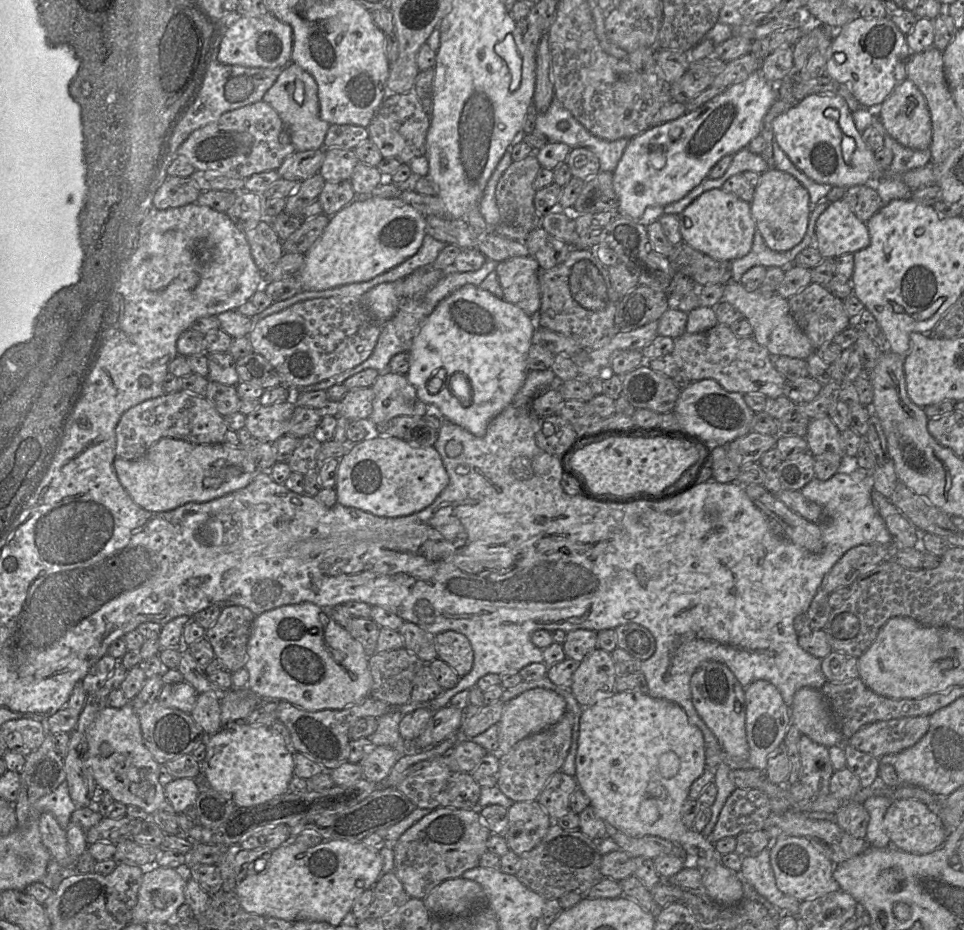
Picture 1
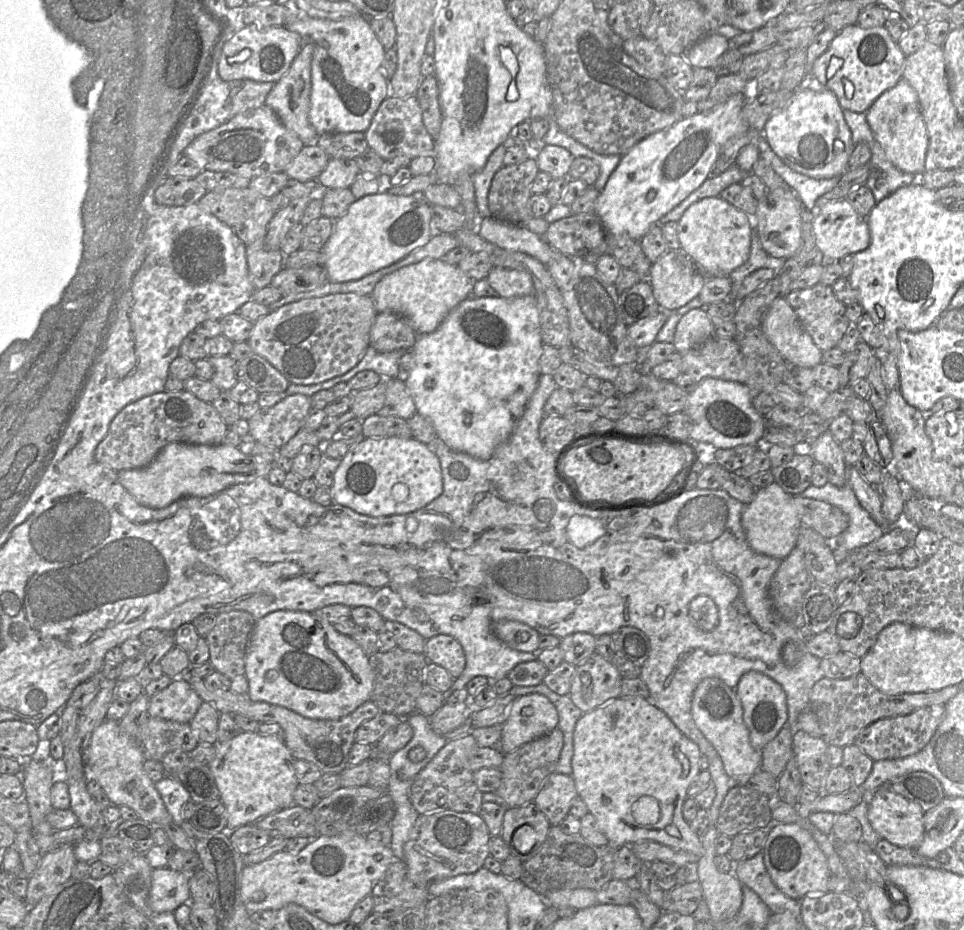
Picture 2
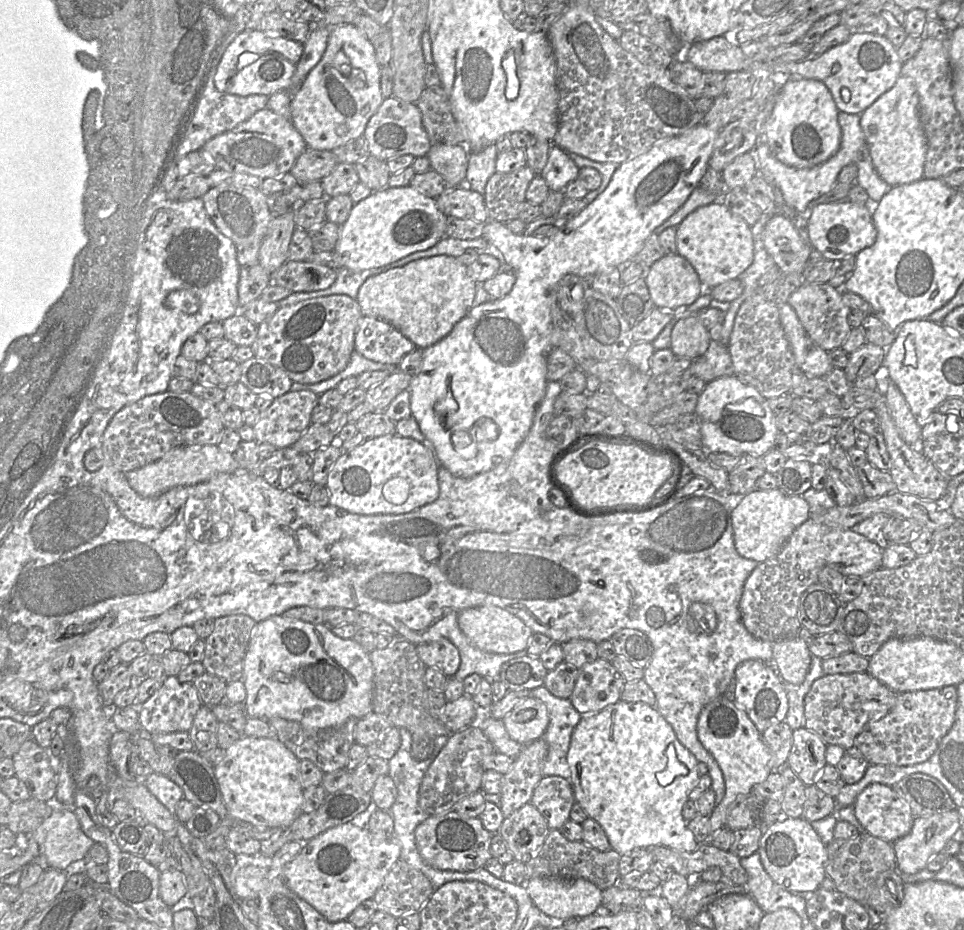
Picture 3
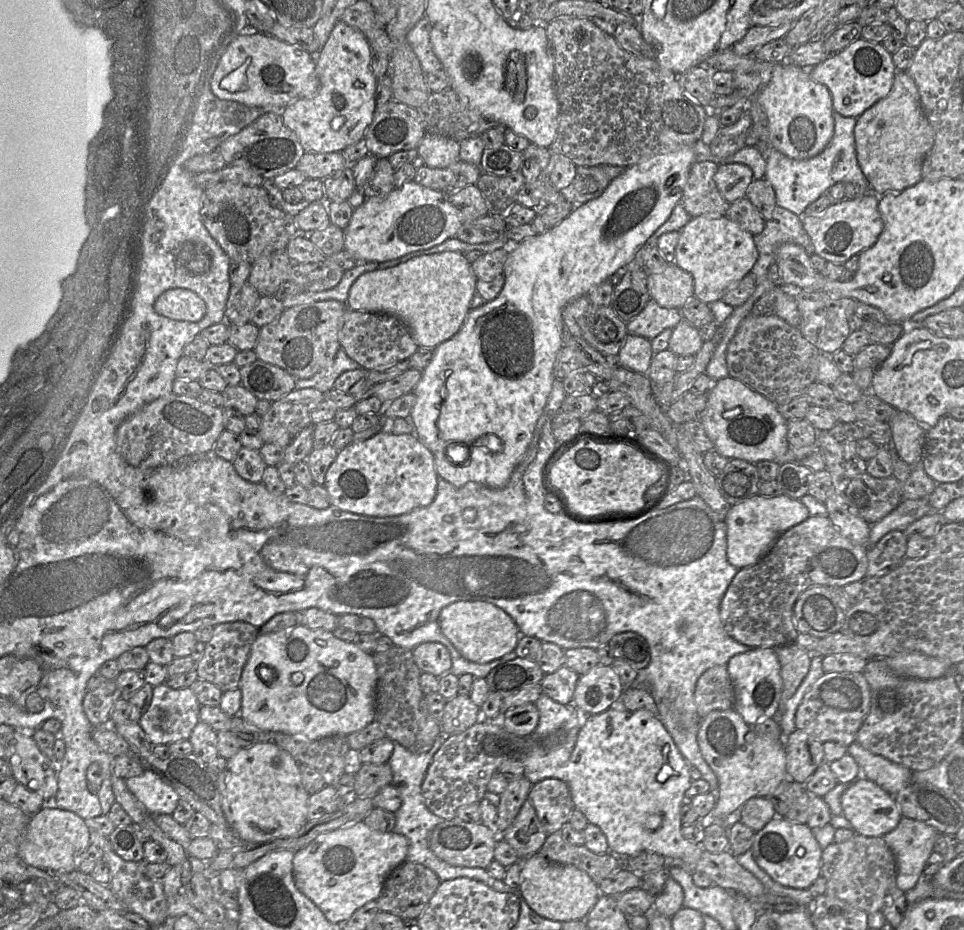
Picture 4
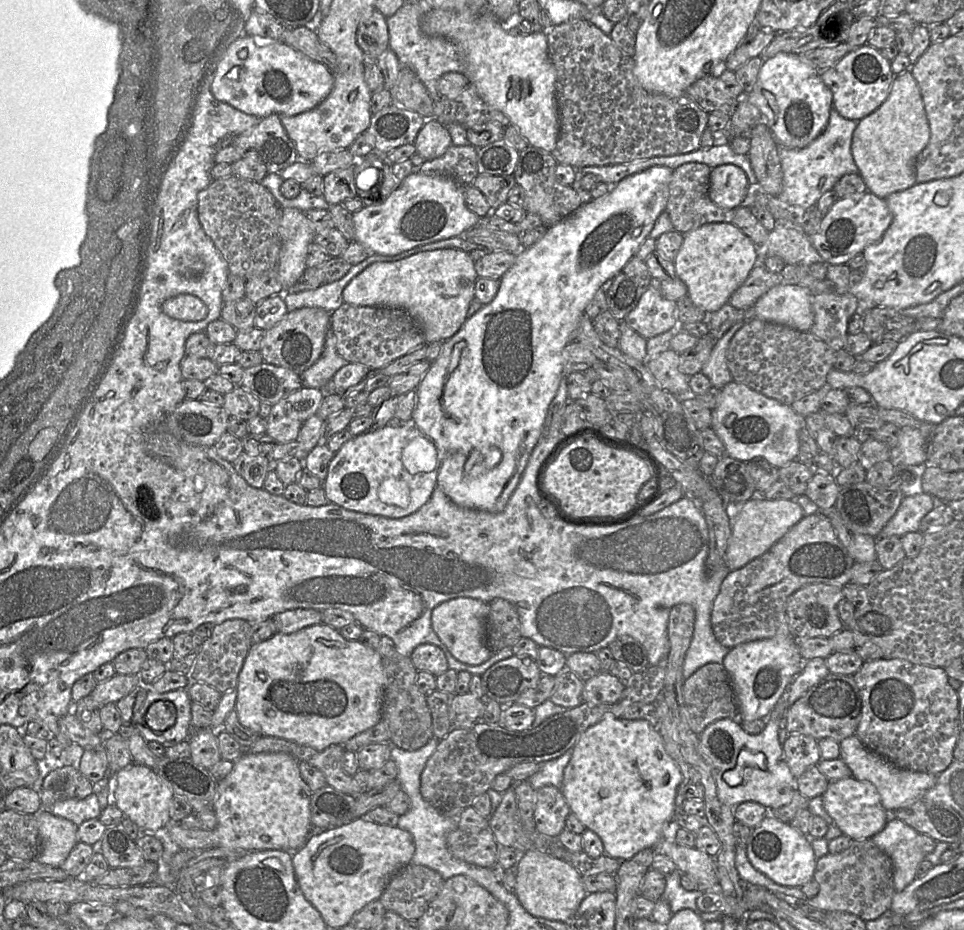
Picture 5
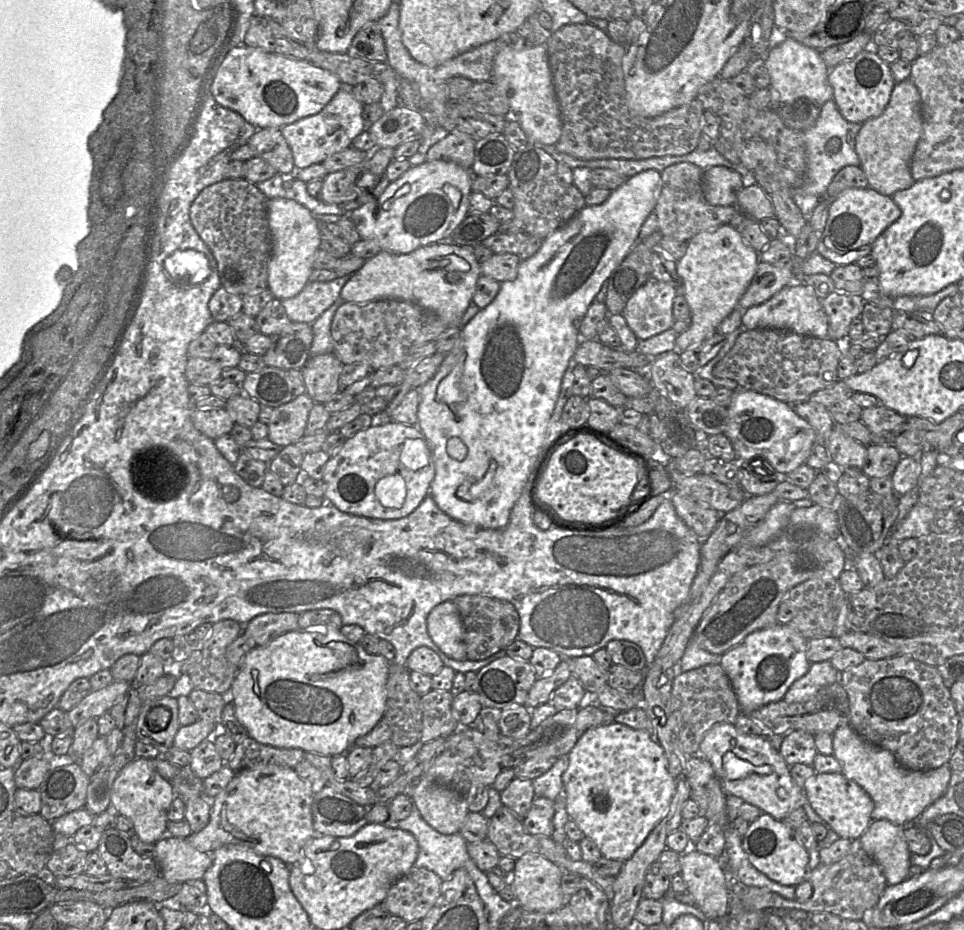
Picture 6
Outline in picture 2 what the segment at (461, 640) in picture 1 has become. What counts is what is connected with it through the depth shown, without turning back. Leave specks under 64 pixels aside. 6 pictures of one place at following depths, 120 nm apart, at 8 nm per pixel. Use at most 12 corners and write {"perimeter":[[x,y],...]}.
{"perimeter":[[450,635],[426,640],[424,655],[454,679],[465,668],[463,647]]}

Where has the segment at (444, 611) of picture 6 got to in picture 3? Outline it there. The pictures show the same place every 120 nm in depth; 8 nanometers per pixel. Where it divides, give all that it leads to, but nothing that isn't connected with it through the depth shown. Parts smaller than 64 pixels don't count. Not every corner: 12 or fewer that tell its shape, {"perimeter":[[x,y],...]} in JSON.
{"perimeter":[[484,605],[458,614],[480,650],[526,650],[533,631],[507,610]]}

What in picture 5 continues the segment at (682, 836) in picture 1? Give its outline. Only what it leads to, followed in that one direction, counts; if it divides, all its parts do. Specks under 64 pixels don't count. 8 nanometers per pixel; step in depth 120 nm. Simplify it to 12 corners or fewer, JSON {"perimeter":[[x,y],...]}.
{"perimeter":[[605,714],[562,793],[608,856],[670,857],[706,892],[713,857],[665,838],[681,771],[648,721]]}

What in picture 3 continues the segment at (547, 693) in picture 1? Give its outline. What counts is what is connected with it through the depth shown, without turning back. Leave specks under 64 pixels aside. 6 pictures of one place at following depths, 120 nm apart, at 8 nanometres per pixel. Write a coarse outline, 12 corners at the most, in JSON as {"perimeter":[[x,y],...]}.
{"perimeter":[[534,697],[502,718],[522,745],[543,737],[546,705]]}

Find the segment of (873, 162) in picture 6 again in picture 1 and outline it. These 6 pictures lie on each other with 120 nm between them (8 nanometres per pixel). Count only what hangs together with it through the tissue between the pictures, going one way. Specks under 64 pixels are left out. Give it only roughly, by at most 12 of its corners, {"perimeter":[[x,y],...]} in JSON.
{"perimeter":[[909,79],[876,109],[899,144],[932,141],[926,100]]}

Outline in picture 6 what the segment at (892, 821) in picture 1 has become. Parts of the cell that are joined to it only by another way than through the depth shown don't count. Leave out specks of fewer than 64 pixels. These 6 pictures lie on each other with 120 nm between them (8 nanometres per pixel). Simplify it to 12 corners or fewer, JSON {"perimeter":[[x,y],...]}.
{"perimeter":[[815,773],[803,792],[841,839],[859,840],[873,800],[842,773]]}

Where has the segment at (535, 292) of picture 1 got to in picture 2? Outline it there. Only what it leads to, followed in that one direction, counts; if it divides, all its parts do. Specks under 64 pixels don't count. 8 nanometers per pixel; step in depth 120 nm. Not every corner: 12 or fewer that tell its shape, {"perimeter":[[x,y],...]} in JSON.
{"perimeter":[[493,267],[486,279],[502,298],[535,295],[522,269]]}

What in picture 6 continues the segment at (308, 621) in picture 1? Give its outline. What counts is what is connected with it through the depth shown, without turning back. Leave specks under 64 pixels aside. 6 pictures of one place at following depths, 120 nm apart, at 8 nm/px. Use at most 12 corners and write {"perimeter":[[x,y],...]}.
{"perimeter":[[335,627],[287,632],[231,687],[249,738],[346,754],[390,662]]}

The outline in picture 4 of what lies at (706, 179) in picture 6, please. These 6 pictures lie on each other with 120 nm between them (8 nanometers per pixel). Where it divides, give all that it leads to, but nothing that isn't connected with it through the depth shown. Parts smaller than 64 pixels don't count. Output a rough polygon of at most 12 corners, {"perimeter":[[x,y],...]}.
{"perimeter":[[741,163],[719,164],[714,180],[728,203],[746,197],[754,180]]}

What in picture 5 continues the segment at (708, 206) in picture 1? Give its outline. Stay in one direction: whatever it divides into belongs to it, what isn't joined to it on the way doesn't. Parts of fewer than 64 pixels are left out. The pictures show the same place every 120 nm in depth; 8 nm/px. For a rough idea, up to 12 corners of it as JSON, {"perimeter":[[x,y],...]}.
{"perimeter":[[733,223],[684,235],[674,260],[707,314],[755,267],[756,245]]}

